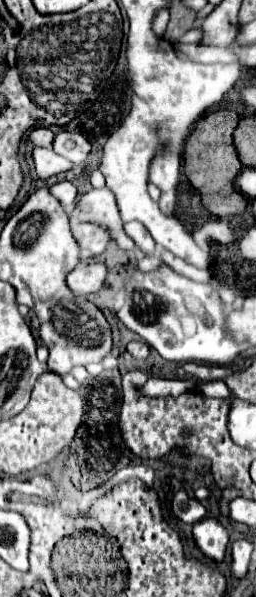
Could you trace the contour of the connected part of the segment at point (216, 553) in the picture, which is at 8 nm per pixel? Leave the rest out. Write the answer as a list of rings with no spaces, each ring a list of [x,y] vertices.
[[[206,517],[194,525],[194,539],[206,557],[222,561],[230,537],[226,527],[218,519]]]

